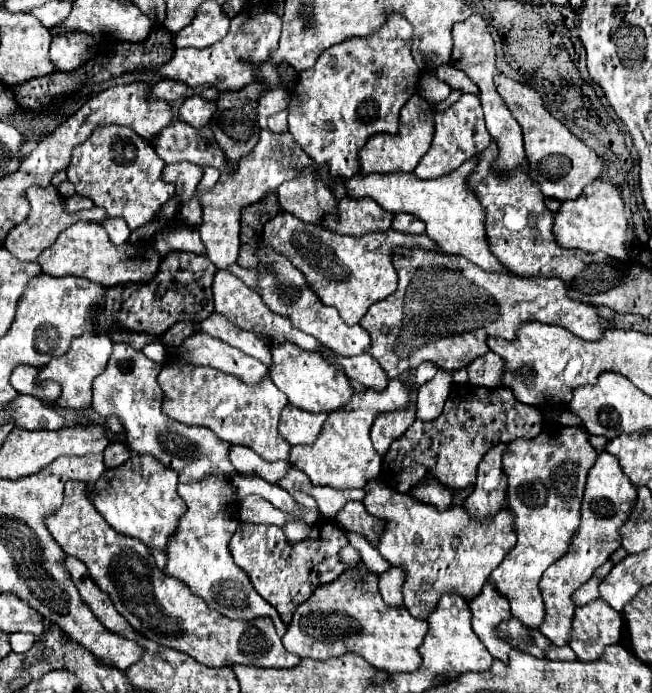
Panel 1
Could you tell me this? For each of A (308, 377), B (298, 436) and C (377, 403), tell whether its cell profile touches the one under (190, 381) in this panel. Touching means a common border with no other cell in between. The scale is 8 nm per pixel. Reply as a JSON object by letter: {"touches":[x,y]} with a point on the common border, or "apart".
{"A":{"touches":[278,388]},"B":{"touches":[277,427]},"C":{"touches":[289,453]}}

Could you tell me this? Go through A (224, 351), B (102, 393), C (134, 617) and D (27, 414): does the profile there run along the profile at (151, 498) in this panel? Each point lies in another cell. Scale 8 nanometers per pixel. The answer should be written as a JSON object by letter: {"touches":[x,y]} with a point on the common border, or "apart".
{"A":"apart","B":{"touches":[160,462]},"C":{"touches":[110,524]},"D":"apart"}

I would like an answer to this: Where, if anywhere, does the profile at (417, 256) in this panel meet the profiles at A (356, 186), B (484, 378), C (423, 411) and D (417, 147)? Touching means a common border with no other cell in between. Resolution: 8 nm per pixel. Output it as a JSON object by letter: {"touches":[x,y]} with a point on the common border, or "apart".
{"A":{"touches":[473,263]},"B":{"touches":[476,357]},"C":{"touches":[444,369]},"D":"apart"}

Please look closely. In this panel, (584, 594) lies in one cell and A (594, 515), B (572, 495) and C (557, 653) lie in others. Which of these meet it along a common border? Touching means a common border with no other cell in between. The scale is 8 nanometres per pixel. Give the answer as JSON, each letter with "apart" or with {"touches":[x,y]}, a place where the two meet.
{"A":{"touches":[585,582]},"B":"apart","C":"apart"}

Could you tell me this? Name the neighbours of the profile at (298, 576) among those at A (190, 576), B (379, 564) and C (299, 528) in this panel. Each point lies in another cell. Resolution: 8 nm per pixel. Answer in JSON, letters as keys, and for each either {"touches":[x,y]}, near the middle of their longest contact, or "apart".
{"A":{"touches":[250,579]},"B":{"touches":[346,537]},"C":{"touches":[298,541]}}

